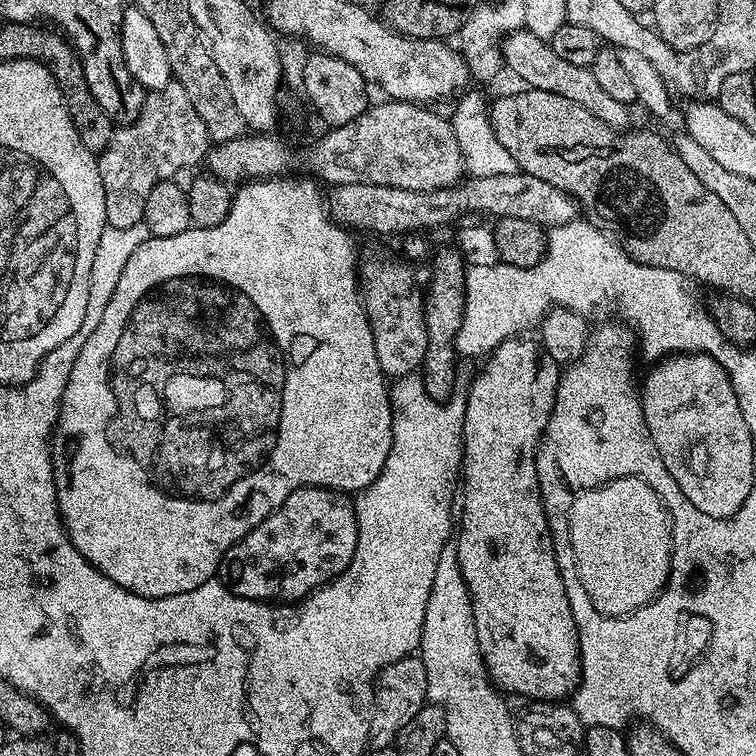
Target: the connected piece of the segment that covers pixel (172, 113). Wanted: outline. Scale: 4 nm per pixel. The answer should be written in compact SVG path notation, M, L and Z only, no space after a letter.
M178 83L149 91L134 122L117 127L110 142L98 156L104 191L104 219L109 228L125 228L141 223L146 197L159 180L171 180L183 168L192 168L210 151L206 122L194 110L190 94Z

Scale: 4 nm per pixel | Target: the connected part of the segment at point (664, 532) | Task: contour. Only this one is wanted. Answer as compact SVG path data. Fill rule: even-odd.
M624 480L610 488L592 492L579 498L570 495L568 513L566 513L565 537L572 553L573 572L580 581L581 591L590 604L596 604L608 618L628 616L634 608L648 604L655 599L668 581L669 564L672 560L671 526L672 520L660 497L643 480Z

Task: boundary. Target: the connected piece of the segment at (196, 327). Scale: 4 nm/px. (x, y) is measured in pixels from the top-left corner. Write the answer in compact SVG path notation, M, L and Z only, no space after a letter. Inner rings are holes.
M284 174L284 175L281 175L281 176L280 176L280 177L279 177L279 178L269 178L269 179L266 179L266 180L261 180L261 181L259 181L259 182L244 182L244 183L241 183L241 184L240 184L240 185L239 185L239 187L237 187L237 188L236 188L236 189L235 189L235 192L234 192L234 195L233 195L233 197L232 197L232 205L231 205L231 206L230 206L230 214L229 214L229 215L228 215L228 216L227 216L227 217L226 217L226 218L225 218L225 219L224 219L224 220L223 220L223 222L221 222L221 224L219 224L219 225L218 225L218 226L214 226L214 227L213 227L213 228L198 228L198 227L195 227L195 226L193 226L193 227L190 227L190 228L188 228L188 229L186 229L186 231L184 231L184 232L183 232L183 233L182 233L182 234L174 234L174 235L173 235L173 236L171 236L171 237L170 237L170 238L158 238L158 237L157 237L157 236L154 236L154 237L151 237L151 238L149 238L149 239L148 239L148 240L147 240L147 241L146 241L146 242L142 242L142 246L138 246L138 250L134 250L134 254L130 254L130 262L126 262L126 270L122 270L122 278L118 278L118 286L114 286L114 294L110 294L110 302L106 302L106 310L102 310L102 318L101 318L101 319L100 319L100 320L99 320L99 322L98 322L98 326L94 326L94 334L90 334L90 338L86 338L86 346L82 346L82 350L78 350L78 358L74 358L74 370L70 370L70 382L66 382L66 390L65 390L65 391L64 391L64 393L63 393L63 394L62 394L62 398L61 398L61 399L60 399L60 413L59 413L59 414L58 414L58 418L57 418L57 419L56 419L56 426L55 426L55 429L54 429L54 435L53 435L53 437L52 437L52 473L53 473L53 474L54 474L54 478L55 478L55 479L56 479L56 501L57 501L57 502L58 502L58 506L59 506L59 507L60 507L60 519L61 519L61 520L63 520L63 521L64 521L64 529L66 529L66 530L67 530L67 532L68 532L68 537L69 537L69 538L70 538L70 542L71 542L71 543L72 543L72 545L73 545L73 546L74 546L74 547L75 547L75 548L77 548L77 550L78 550L78 551L80 551L80 553L81 553L81 554L82 554L82 555L84 555L84 557L86 557L86 559L88 559L88 561L90 561L90 562L91 562L91 564L92 564L92 565L93 565L93 566L95 566L95 568L97 568L97 569L98 569L98 570L99 570L99 571L100 571L100 572L101 572L101 573L102 573L102 574L106 574L106 578L110 578L110 582L114 582L114 583L115 583L115 584L117 584L117 585L118 585L118 586L122 586L122 587L123 587L123 588L125 588L125 589L126 589L126 590L130 590L130 591L131 591L131 592L133 592L133 593L134 593L134 594L138 594L138 595L139 595L139 596L141 596L141 597L142 597L142 598L150 598L150 599L151 599L151 600L157 600L157 599L158 599L158 598L170 598L170 597L171 597L171 596L173 596L173 595L174 595L174 594L186 594L186 593L187 593L187 592L189 592L189 591L190 591L190 590L194 590L194 589L195 589L195 588L197 588L197 587L198 587L198 586L202 586L202 585L203 585L203 584L205 584L205 583L206 583L206 582L207 582L207 581L208 581L208 580L211 580L211 579L213 579L213 577L215 577L215 576L216 576L216 575L217 575L217 573L219 573L219 572L220 572L220 571L221 571L221 568L222 568L222 561L223 561L223 558L224 558L224 556L225 556L225 554L226 554L226 553L228 553L228 551L229 551L229 550L231 550L231 549L232 549L232 548L233 548L233 547L234 547L234 546L235 546L235 544L236 544L236 543L238 543L238 542L239 542L239 541L240 541L240 539L242 539L242 537L243 537L243 536L245 536L245 535L246 535L246 534L250 534L250 530L254 530L254 526L258 526L258 525L259 525L259 524L260 524L260 523L261 523L261 522L263 522L263 521L264 521L264 519L266 519L266 518L267 518L267 516L268 516L268 515L269 515L269 514L271 514L271 513L272 513L272 512L273 512L273 511L274 511L274 510L278 510L278 506L282 506L282 502L286 502L286 498L290 498L290 494L294 494L294 490L298 490L298 489L299 489L299 488L330 488L330 489L332 489L332 491L333 491L333 492L343 492L343 493L345 493L345 494L358 494L358 493L359 493L359 492L360 492L360 491L362 491L362 489L364 489L364 488L365 488L365 487L366 487L366 486L370 486L370 482L374 482L374 478L378 478L378 474L379 474L379 473L380 473L380 471L381 471L381 470L382 470L382 466L386 466L386 458L387 458L387 457L388 457L388 455L389 455L389 454L390 454L390 446L391 446L391 445L392 445L392 418L393 418L393 415L394 415L394 413L393 413L393 410L392 410L392 401L391 401L391 399L390 399L390 388L389 388L389 385L388 385L388 384L387 384L387 383L386 383L386 377L385 377L385 374L384 374L384 371L383 371L383 370L382 370L382 366L381 366L381 365L380 365L380 363L379 363L379 362L378 362L378 354L377 354L377 353L376 353L376 351L375 351L375 350L374 350L374 334L373 334L373 333L372 333L372 331L371 331L371 330L370 330L370 322L369 322L369 321L368 321L368 315L366 315L366 314L365 314L365 313L364 313L364 302L363 302L363 300L361 300L361 298L360 298L360 281L359 281L359 279L358 279L358 259L357 259L357 260L356 260L356 240L355 240L355 238L354 238L354 237L352 237L352 236L355 236L355 235L353 235L353 233L352 233L352 232L351 232L351 231L349 231L349 229L347 229L347 228L345 228L345 227L343 227L343 226L341 226L341 225L339 225L339 224L337 224L337 223L336 223L336 221L335 221L335 220L333 220L333 219L332 219L332 217L331 217L331 216L329 216L329 214L328 214L328 209L327 209L327 207L326 207L326 204L325 204L325 201L324 201L324 200L323 200L323 199L322 199L322 192L321 192L321 196L320 196L320 188L321 188L321 185L320 185L320 184L319 184L319 183L317 183L317 181L316 181L316 180L315 180L315 179L312 179L312 180L313 180L313 181L312 181L312 180L295 180L295 178L294 178L294 177L292 177L292 176L288 176L288 175L289 175L289 174Z

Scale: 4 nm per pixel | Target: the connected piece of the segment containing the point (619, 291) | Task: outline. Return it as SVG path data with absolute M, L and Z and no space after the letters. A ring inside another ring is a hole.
M577 218L549 228L546 232L544 256L537 264L529 268L511 269L512 276L496 276L495 267L482 268L467 265L465 274L465 312L462 324L455 338L455 350L464 358L484 358L497 348L503 340L509 339L511 332L507 326L516 329L539 325L540 321L553 308L568 308L578 316L592 318L595 312L616 311L623 323L638 337L638 348L644 351L648 362L656 362L669 354L686 352L705 352L712 356L724 368L728 365L728 356L741 356L745 349L729 342L720 327L712 319L709 309L704 308L692 297L688 289L689 281L674 270L662 270L658 266L646 266L627 256L619 244L602 230L594 227L589 220Z

